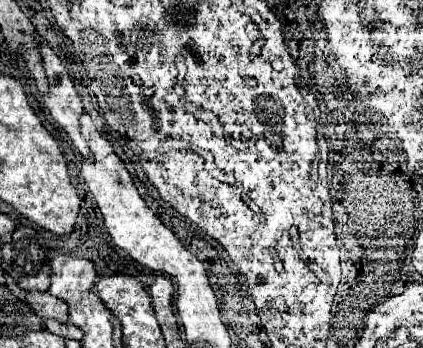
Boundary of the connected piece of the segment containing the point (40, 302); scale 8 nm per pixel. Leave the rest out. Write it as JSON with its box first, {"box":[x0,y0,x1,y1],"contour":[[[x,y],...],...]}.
{"box":[17,290,69,322],"contour":[[[19,290],[17,296],[25,300],[41,318],[55,318],[57,322],[67,322],[69,306],[65,300],[49,294],[49,292],[27,292]]]}

